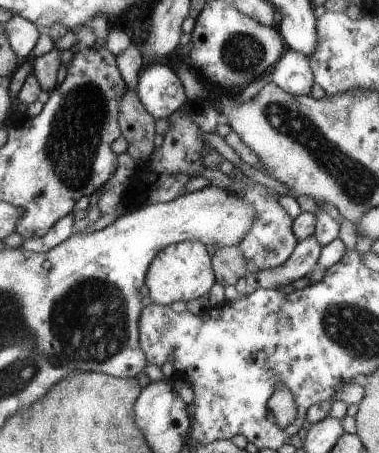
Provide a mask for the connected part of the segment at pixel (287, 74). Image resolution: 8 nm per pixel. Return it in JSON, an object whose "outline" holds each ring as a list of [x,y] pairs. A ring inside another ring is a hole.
{"outline":[[[297,50],[285,52],[278,64],[275,64],[271,74],[272,82],[293,94],[311,94],[313,90],[313,73],[309,64],[309,57]]]}

